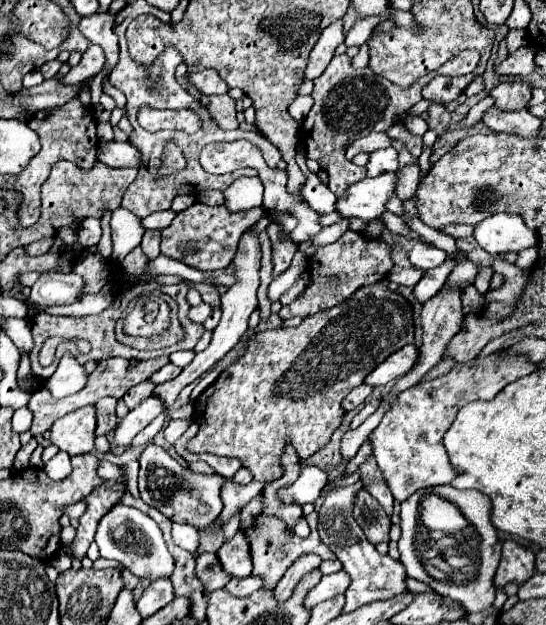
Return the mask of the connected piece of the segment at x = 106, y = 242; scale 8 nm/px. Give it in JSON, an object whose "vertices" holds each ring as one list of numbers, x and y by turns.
{"vertices":[[105,211,104,215,101,217,101,228,103,230,101,239,97,245,102,257,106,261,111,260,112,255,112,238,111,238,111,227,110,227,111,212]]}

